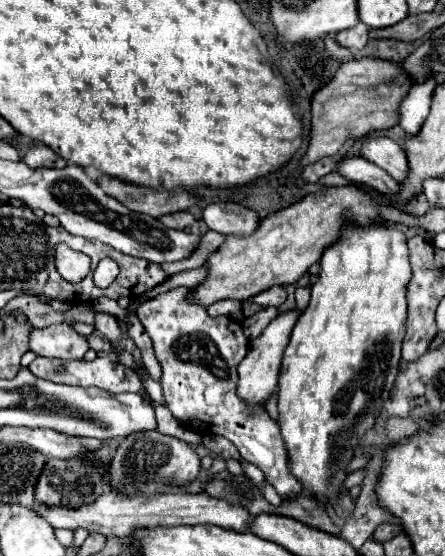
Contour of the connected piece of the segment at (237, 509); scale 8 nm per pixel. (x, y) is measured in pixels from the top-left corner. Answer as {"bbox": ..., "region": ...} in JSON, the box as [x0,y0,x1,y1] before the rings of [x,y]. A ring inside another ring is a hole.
{"bbox":[32,492,250,536],"region":[[[106,492],[102,496],[98,496],[98,500],[94,500],[92,504],[82,504],[80,508],[48,508],[46,504],[40,504],[38,500],[34,502],[32,510],[38,516],[44,516],[44,520],[48,520],[48,524],[52,524],[52,528],[68,528],[68,530],[78,530],[84,528],[88,532],[100,532],[104,536],[128,536],[134,530],[140,528],[160,528],[160,526],[182,526],[182,524],[216,524],[228,530],[236,530],[236,532],[246,532],[248,524],[250,524],[250,514],[246,508],[242,506],[232,506],[224,500],[212,498],[208,494],[188,494],[188,492],[166,492],[162,496],[122,496],[120,492]]]}

